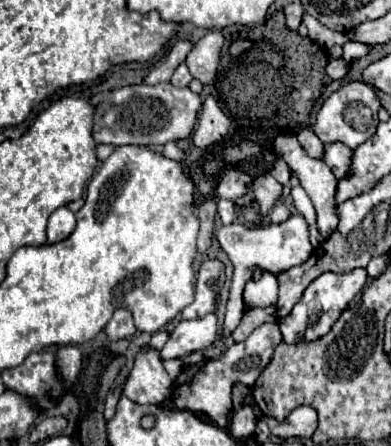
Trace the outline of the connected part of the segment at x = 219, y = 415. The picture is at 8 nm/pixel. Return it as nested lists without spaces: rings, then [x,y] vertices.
[[[263,323],[259,329],[251,333],[249,339],[243,343],[233,343],[221,357],[217,359],[203,359],[195,365],[189,365],[181,371],[177,377],[177,395],[173,395],[173,403],[177,409],[187,409],[193,413],[205,413],[209,415],[217,427],[225,429],[229,425],[229,413],[233,409],[231,405],[231,389],[235,383],[253,385],[259,373],[267,367],[267,363],[273,357],[275,347],[283,341],[281,331],[277,323]]]

